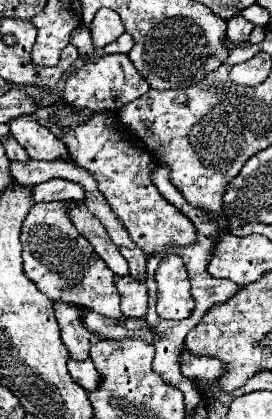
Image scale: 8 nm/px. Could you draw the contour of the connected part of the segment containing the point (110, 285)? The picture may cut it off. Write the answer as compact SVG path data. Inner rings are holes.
M50 201L34 203L26 215L20 231L20 241L24 245L24 275L52 301L64 299L76 303L84 309L96 311L110 319L122 319L120 295L114 285L114 273L96 255L90 243L76 231L66 211L74 205L72 201Z

